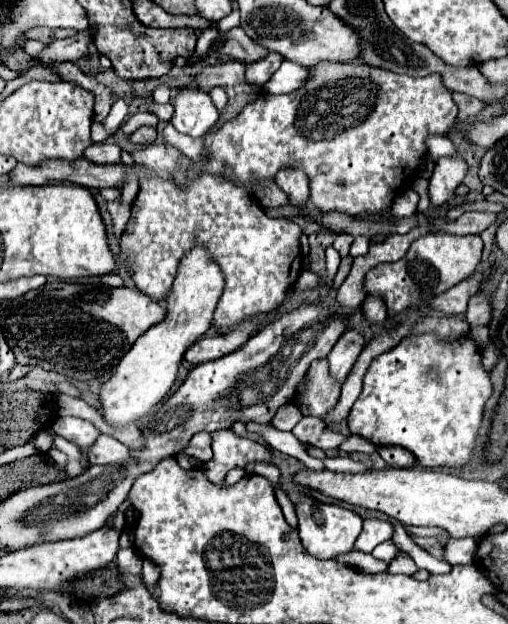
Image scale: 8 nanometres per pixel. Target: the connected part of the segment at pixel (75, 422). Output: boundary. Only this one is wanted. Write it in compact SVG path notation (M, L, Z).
M61 417L57 423L57 433L81 449L81 465L87 469L91 465L87 457L89 447L99 437L99 431L95 429L95 425L81 417Z

